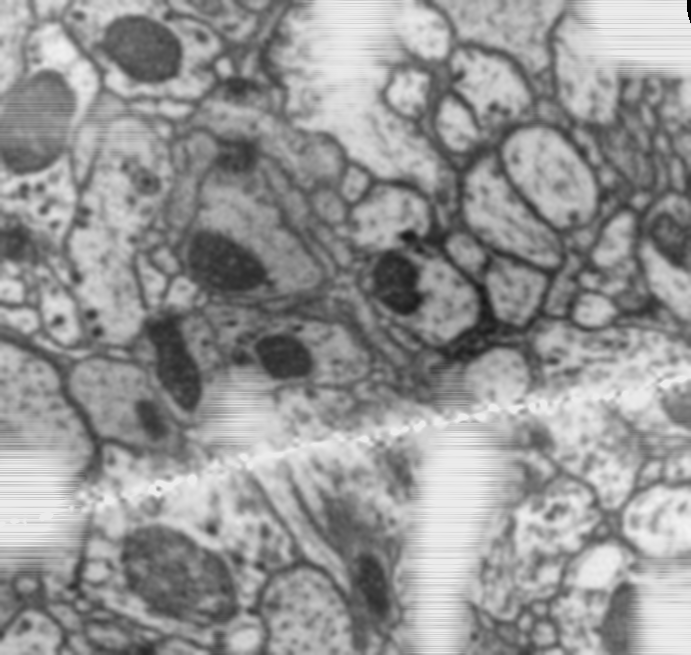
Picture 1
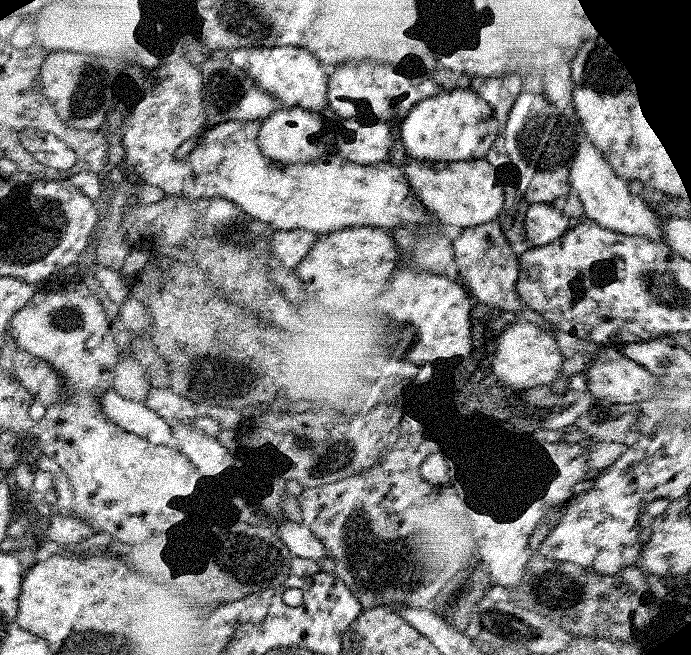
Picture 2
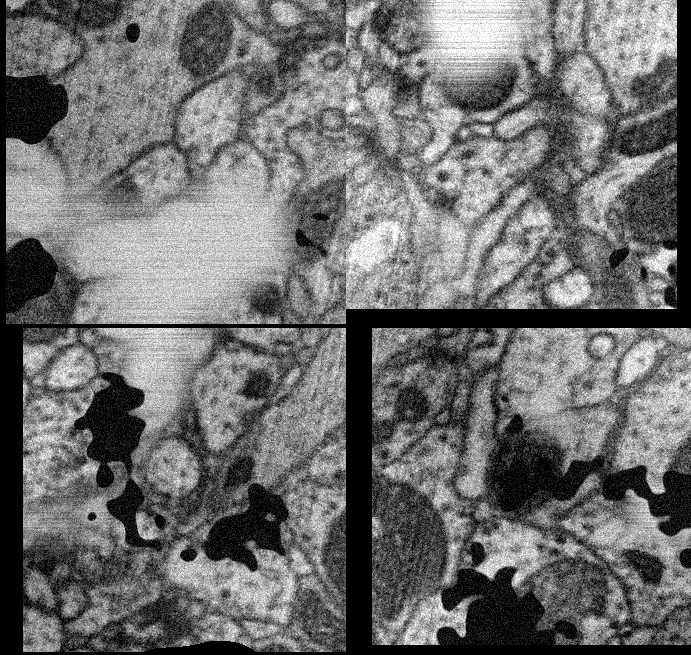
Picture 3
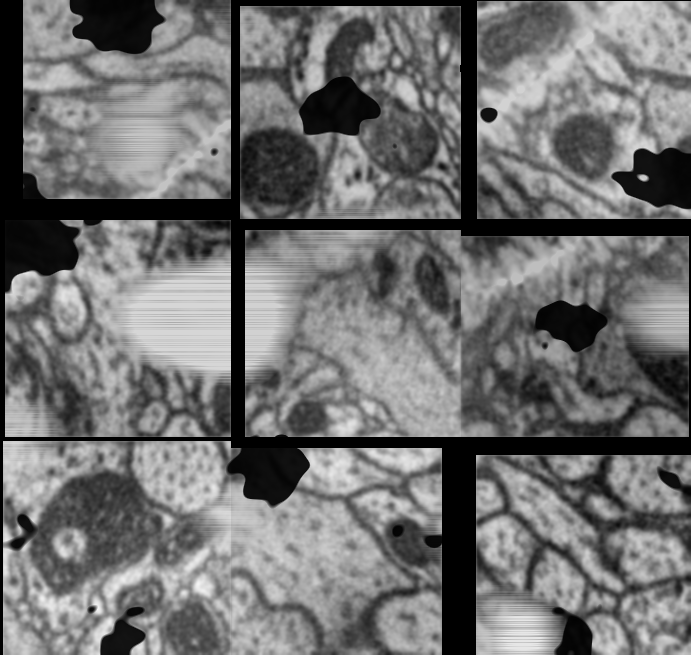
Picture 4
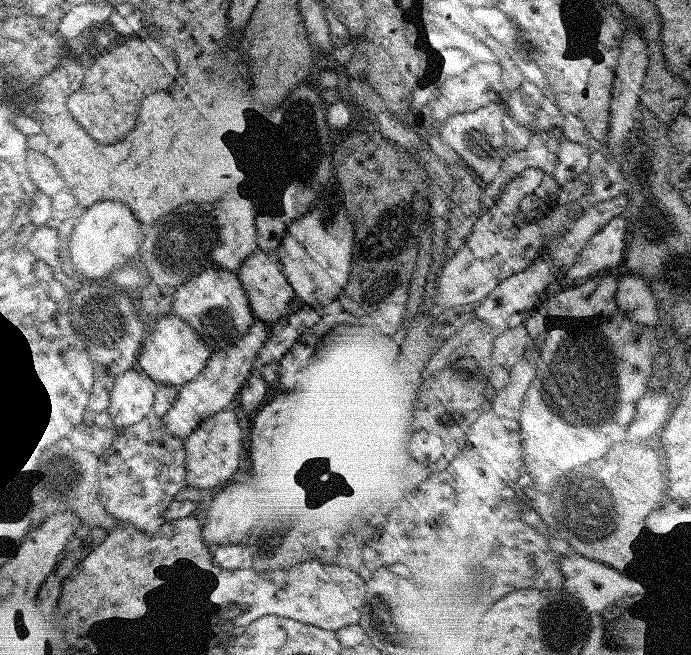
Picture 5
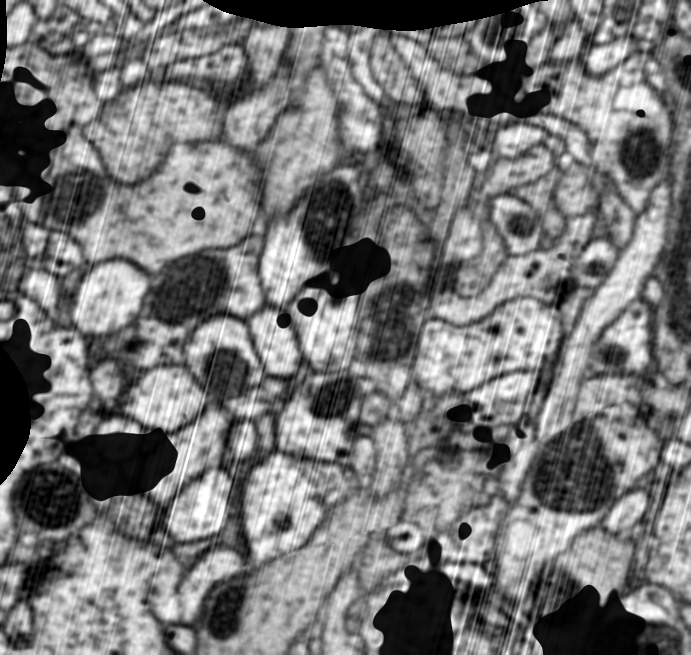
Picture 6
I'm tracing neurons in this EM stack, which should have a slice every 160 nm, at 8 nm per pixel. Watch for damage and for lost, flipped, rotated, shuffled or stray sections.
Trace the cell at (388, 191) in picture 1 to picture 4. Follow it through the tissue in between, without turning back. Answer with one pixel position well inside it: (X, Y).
(320, 431)

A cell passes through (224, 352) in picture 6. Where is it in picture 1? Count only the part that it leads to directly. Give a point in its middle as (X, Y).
(554, 178)

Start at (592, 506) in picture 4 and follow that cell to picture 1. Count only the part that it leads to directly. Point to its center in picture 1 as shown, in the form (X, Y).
(466, 252)

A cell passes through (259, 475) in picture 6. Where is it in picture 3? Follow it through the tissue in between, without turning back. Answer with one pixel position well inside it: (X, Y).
(235, 383)

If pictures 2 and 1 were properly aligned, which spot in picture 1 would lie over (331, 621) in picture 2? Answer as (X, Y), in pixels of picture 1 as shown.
(257, 547)

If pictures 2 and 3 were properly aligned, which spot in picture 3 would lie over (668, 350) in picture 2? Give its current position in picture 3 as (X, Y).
(72, 524)

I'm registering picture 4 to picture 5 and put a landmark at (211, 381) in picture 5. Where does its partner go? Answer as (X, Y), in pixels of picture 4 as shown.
(595, 560)

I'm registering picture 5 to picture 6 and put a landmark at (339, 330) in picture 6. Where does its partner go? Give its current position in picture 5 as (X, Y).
(330, 288)

